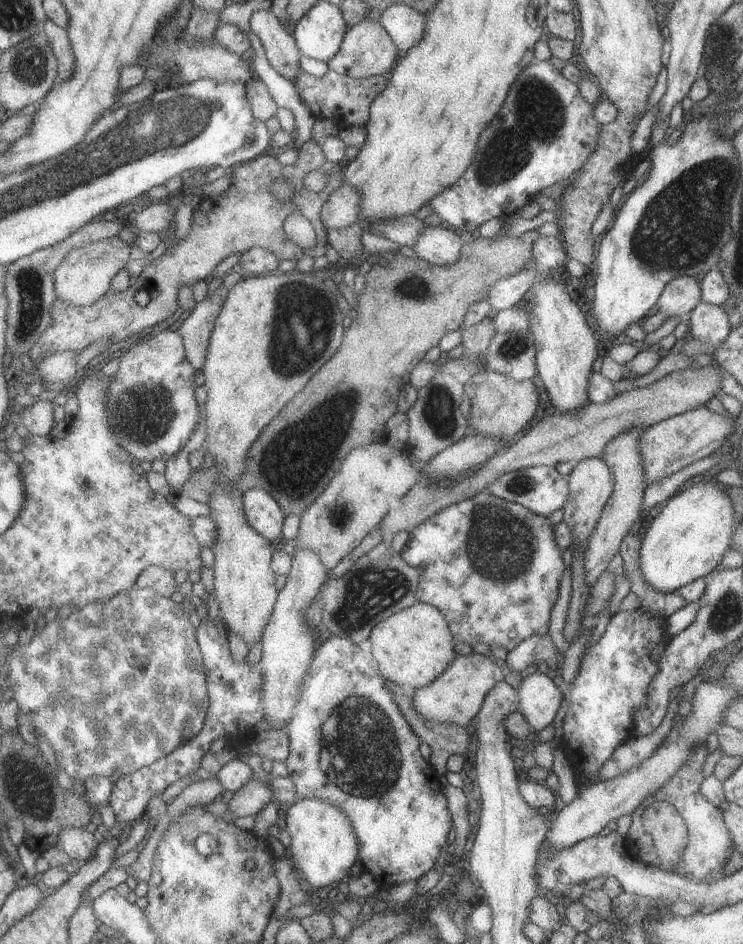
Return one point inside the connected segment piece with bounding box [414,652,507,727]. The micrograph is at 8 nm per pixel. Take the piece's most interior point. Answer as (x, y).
(459, 696)

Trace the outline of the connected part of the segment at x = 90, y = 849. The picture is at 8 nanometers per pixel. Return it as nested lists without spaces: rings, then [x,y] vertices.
[[[85,827],[66,828],[66,832],[60,834],[58,845],[72,859],[86,862],[96,857],[100,846],[98,838],[92,832],[88,832]]]

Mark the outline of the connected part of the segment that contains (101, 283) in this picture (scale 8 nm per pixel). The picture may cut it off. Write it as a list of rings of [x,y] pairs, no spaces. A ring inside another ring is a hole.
[[[117,235],[72,250],[56,272],[58,297],[77,306],[90,306],[104,299],[104,296],[113,290],[112,284],[116,276],[119,276],[125,270],[124,266],[132,260],[132,248],[133,246]]]

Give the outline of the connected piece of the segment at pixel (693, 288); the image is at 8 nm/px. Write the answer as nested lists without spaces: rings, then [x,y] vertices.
[[[687,275],[672,278],[656,302],[656,311],[662,312],[664,316],[678,316],[686,320],[702,301],[700,281],[700,277]]]

